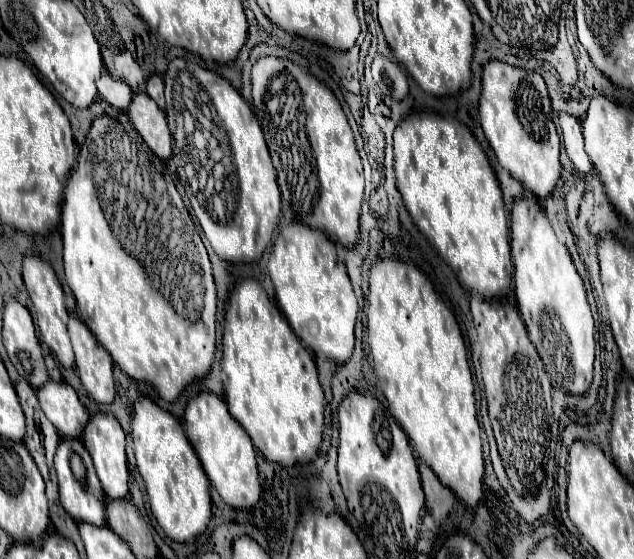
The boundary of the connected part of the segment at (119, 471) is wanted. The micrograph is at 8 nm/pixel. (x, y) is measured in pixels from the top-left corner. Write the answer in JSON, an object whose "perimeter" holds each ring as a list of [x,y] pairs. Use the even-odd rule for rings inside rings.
{"perimeter":[[[111,413],[91,415],[91,419],[83,431],[83,443],[89,451],[89,455],[93,457],[97,477],[99,477],[107,497],[115,497],[115,499],[127,497],[127,493],[129,493],[129,485],[127,485],[129,469],[127,469],[127,455],[125,455],[125,433],[123,433],[119,421],[115,419],[115,415],[111,415]]]}

